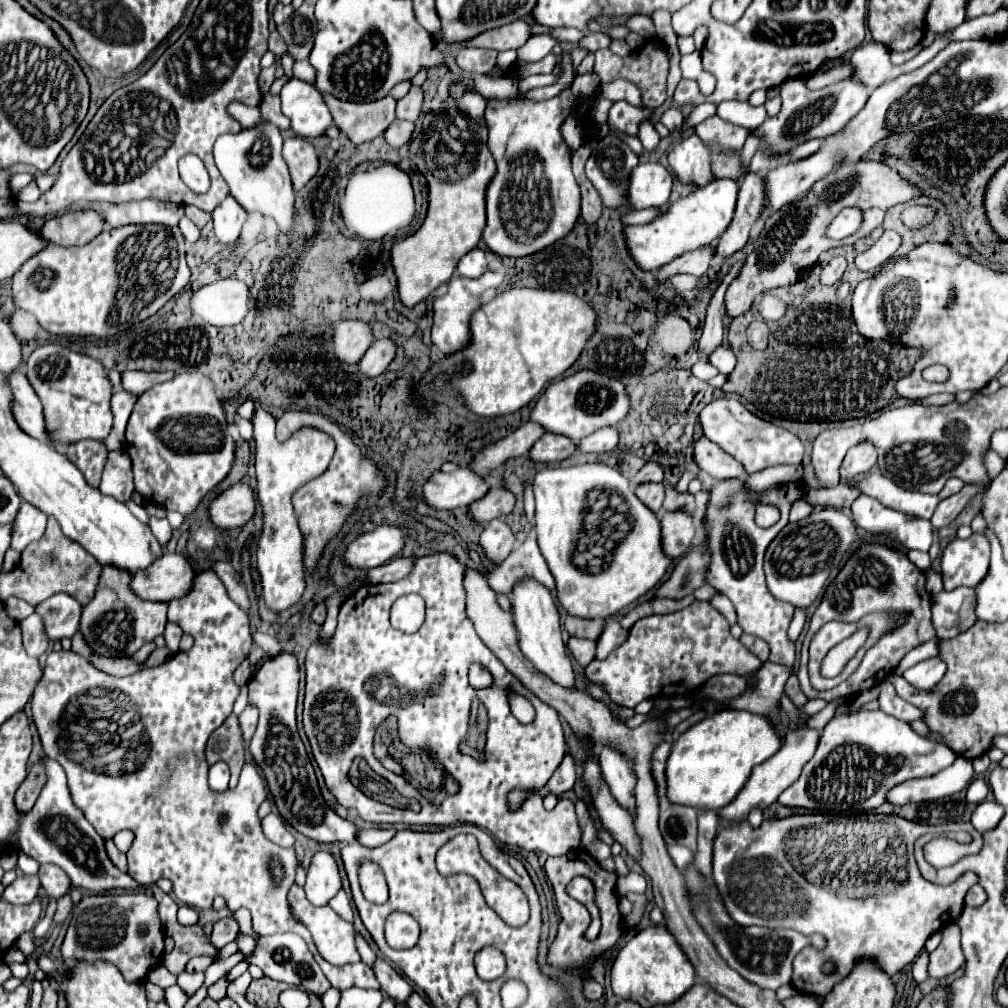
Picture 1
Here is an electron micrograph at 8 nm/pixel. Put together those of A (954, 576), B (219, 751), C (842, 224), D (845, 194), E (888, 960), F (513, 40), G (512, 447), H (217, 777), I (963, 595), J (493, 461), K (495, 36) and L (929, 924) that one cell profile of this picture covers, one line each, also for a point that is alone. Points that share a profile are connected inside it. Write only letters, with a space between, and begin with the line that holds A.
A
B
C
D
E L
F K
G J
H
I

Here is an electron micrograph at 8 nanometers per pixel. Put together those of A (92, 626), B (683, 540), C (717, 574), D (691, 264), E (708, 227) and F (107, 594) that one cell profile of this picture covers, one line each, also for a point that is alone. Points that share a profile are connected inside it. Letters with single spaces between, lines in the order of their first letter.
A F
B
C
D
E

